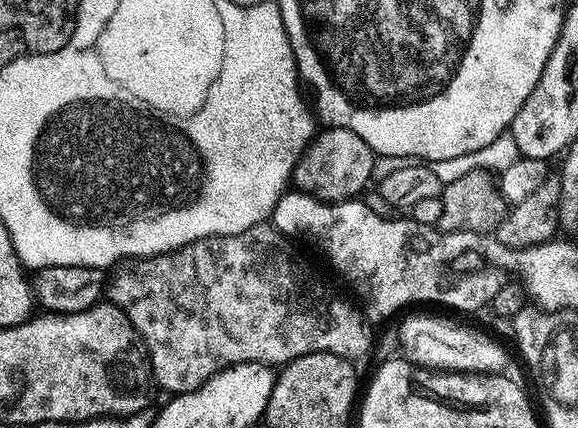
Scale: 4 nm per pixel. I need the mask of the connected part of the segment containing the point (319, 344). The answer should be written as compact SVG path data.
M263 224L260 226L253 226L252 228L244 228L244 232L236 232L235 234L217 234L216 236L212 236L211 238L201 238L200 240L196 240L192 244L188 244L187 246L179 246L177 248L172 248L167 254L155 254L153 256L143 257L141 260L135 261L138 262L135 264L131 270L126 270L122 275L119 276L118 279L113 279L112 282L112 290L115 290L114 295L112 295L112 301L114 305L118 306L126 315L128 316L128 320L132 320L132 324L136 328L136 332L139 336L142 337L142 343L146 346L146 353L150 359L150 373L152 375L153 381L155 383L159 382L160 385L163 386L164 389L167 390L167 395L173 396L175 394L187 394L188 392L192 392L196 388L200 388L205 384L207 380L213 377L214 374L221 373L222 370L229 369L230 366L236 366L238 364L244 364L245 362L259 362L260 364L264 364L265 366L269 366L271 368L281 367L283 364L291 362L292 360L296 360L300 356L304 356L305 354L311 354L312 352L328 352L329 354L335 354L336 356L340 356L341 358L348 358L351 360L358 360L358 357L361 354L366 354L370 350L370 345L373 344L374 338L370 335L370 330L366 325L368 325L367 319L364 317L363 311L359 309L357 305L354 306L350 302L345 302L344 299L341 298L338 294L333 294L332 291L329 290L328 287L325 286L324 283L321 282L320 279L317 278L316 275L313 274L312 271L309 270L308 267L305 266L304 263L301 262L300 259L294 255L294 250L292 247L291 239L287 238L286 235L281 234L279 230L274 229L273 225Z

